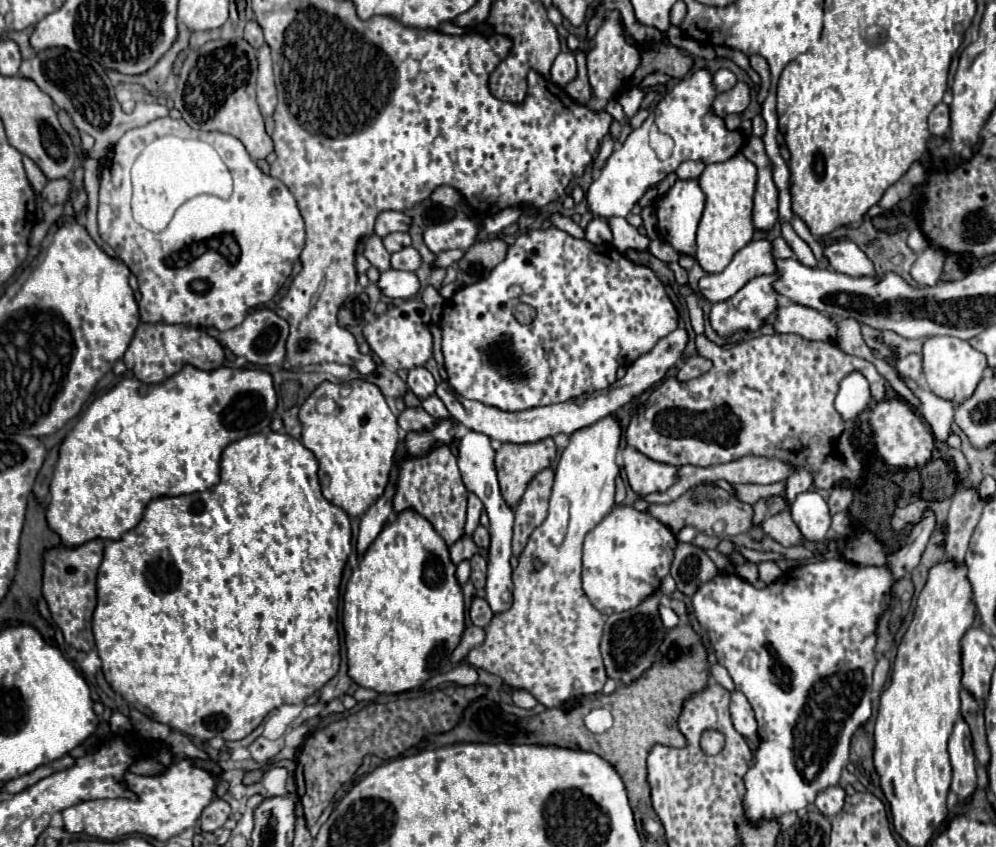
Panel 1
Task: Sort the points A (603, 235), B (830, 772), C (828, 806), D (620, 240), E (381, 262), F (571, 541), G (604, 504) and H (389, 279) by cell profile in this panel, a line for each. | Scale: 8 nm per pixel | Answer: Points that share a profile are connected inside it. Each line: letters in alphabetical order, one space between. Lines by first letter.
A
B
C
D
E
F G
H

